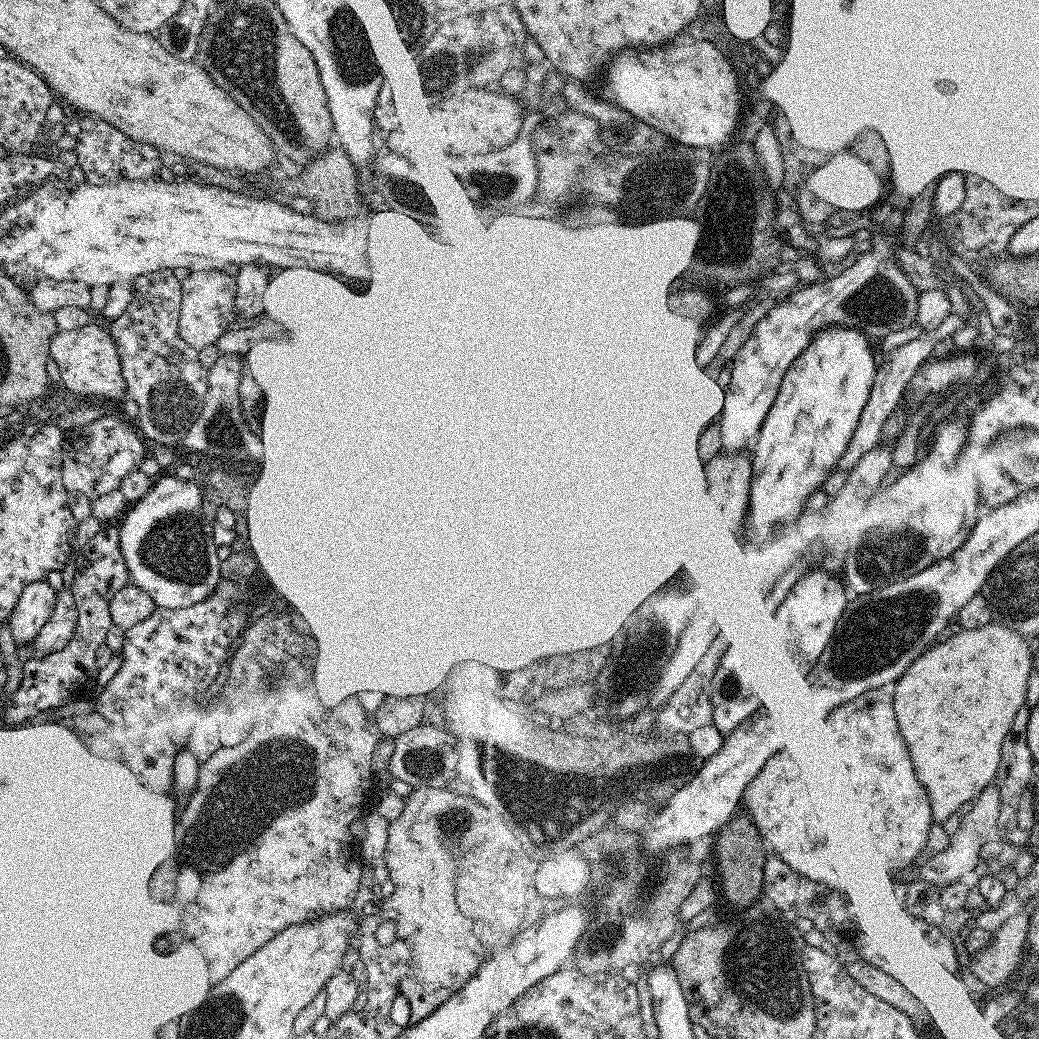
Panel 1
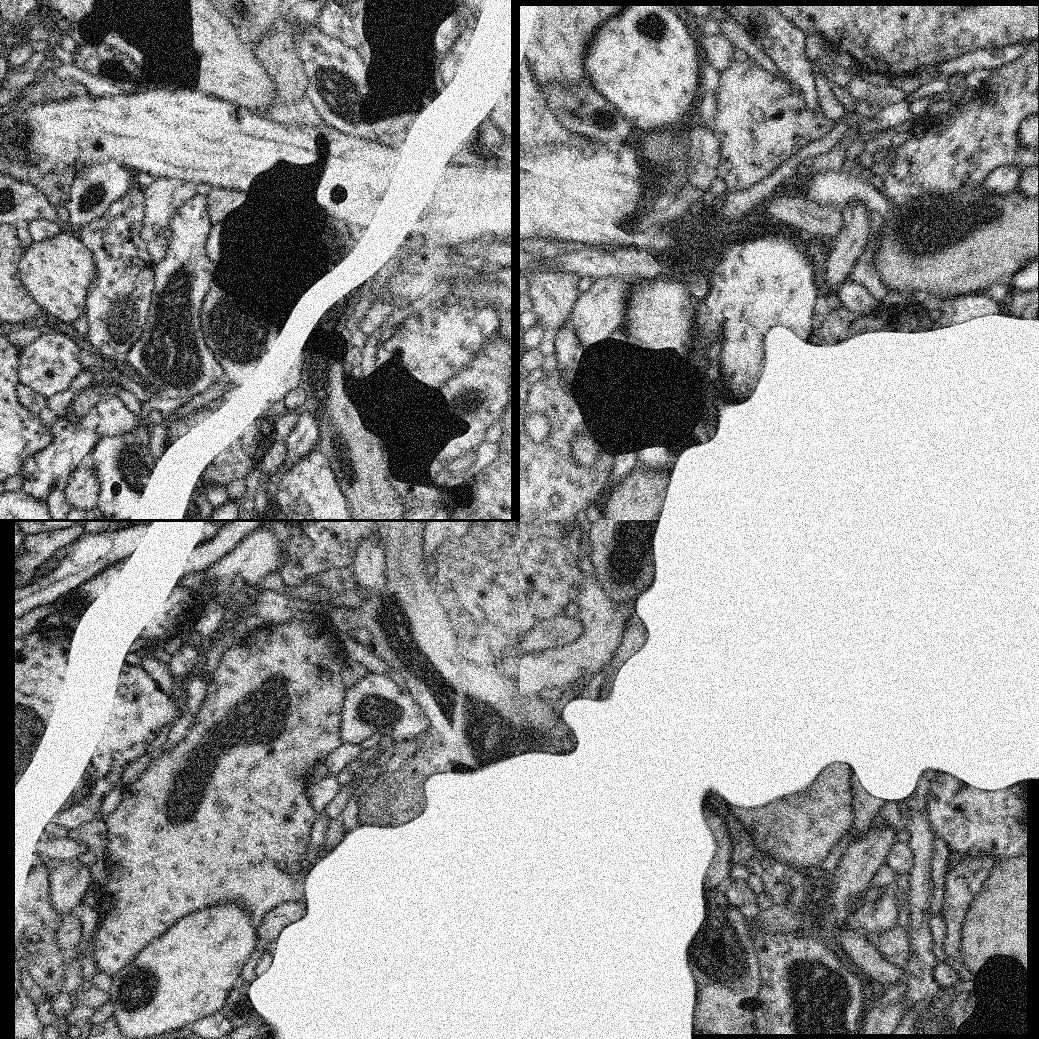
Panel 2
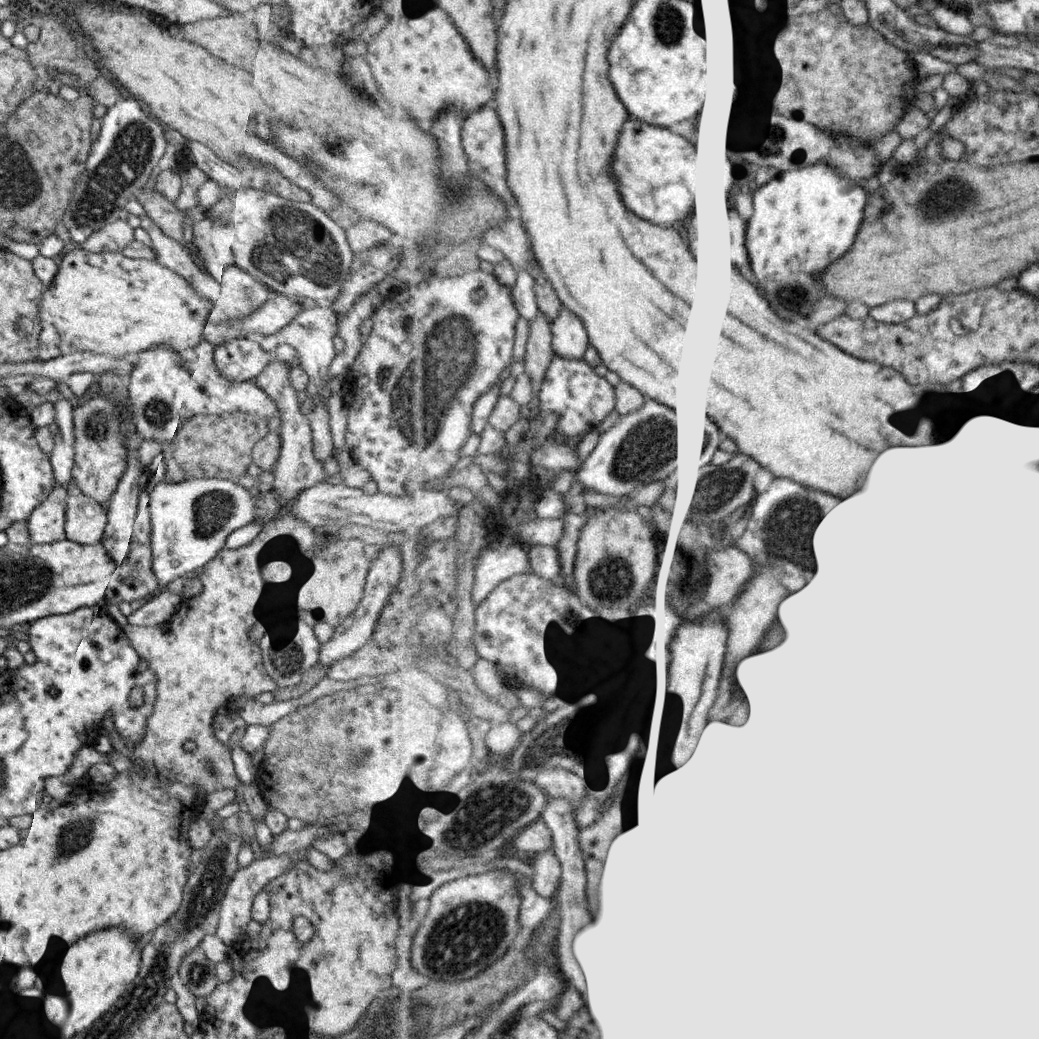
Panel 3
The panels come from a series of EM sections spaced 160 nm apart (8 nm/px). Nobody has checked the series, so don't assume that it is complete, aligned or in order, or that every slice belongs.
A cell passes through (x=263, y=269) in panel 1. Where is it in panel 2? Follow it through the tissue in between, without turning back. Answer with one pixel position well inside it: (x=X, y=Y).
(x=170, y=354)

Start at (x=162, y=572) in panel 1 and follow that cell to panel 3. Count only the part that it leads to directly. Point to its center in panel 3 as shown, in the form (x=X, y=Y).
(x=191, y=519)

